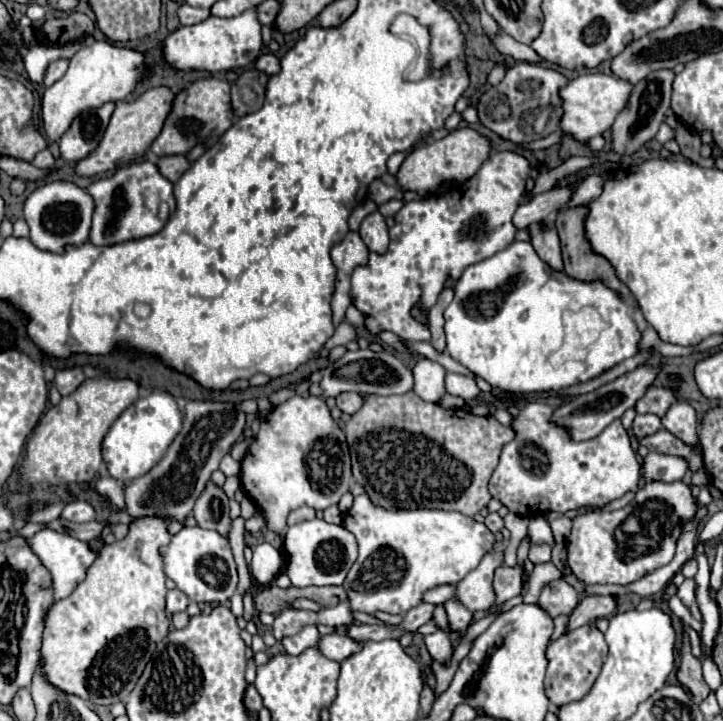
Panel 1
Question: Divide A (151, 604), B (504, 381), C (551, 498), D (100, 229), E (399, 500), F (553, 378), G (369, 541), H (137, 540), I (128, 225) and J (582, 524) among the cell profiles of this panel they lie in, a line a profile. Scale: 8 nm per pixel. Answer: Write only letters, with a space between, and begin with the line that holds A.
A H
B F
C
D I
E
G
J

